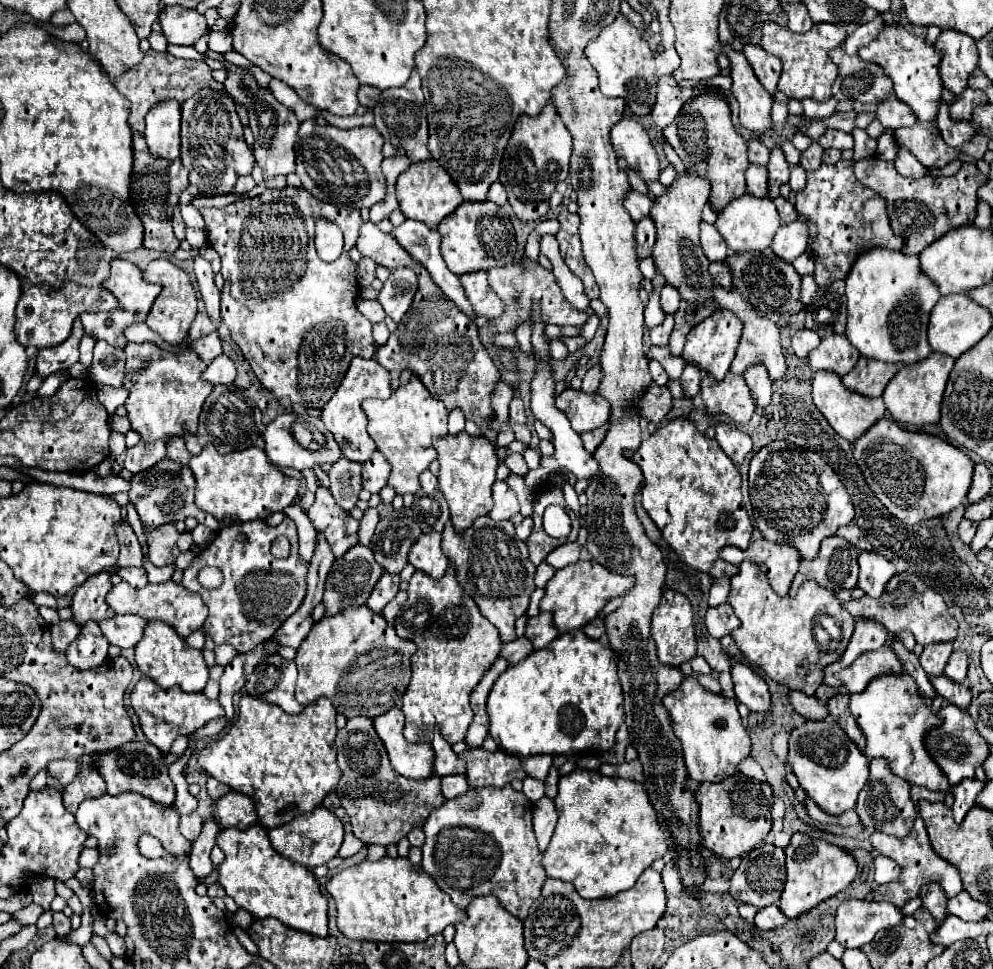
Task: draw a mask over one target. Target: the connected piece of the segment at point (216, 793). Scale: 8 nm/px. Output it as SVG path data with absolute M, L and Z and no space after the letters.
M208 777L208 783L206 783L206 789L208 789L208 795L216 801L216 799L220 799L222 795L226 795L228 791L230 791L230 787L228 785L224 785L224 783L220 783L220 781L216 781L214 777Z

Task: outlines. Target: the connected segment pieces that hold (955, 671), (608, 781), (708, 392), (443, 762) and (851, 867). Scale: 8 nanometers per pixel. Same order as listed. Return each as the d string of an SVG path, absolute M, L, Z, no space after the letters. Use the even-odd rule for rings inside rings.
M960 649L954 651L946 663L944 675L958 681L958 683L964 683L968 677L968 653L960 651Z
M576 769L564 775L558 783L558 795L554 799L558 811L558 825L554 829L552 841L542 857L542 867L548 877L568 881L576 887L576 891L586 899L612 897L620 891L634 887L638 877L652 861L660 859L668 851L666 835L660 829L660 823L654 815L654 809L648 801L648 795L642 783L634 779L606 777L598 771Z
M732 371L726 373L724 381L716 381L714 377L706 375L700 383L700 395L710 415L724 413L736 423L750 421L756 409L746 381Z
M438 726L434 729L432 747L436 751L436 765L434 765L436 775L444 777L444 775L452 775L452 773L466 773L466 771L462 771L466 767L464 761L454 753L452 745L446 739L442 739L442 733ZM456 769L460 769L460 771L456 771Z
M794 833L786 851L786 885L780 897L780 909L786 917L798 917L806 909L812 909L820 901L844 891L856 877L856 859L842 847L836 847L824 839L808 837L806 833Z

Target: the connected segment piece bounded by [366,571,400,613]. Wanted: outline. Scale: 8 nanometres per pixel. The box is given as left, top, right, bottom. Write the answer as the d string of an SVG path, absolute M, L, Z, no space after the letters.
M384 571L384 575L378 579L376 587L372 589L366 605L376 611L376 613L382 613L382 609L386 607L388 601L392 601L392 597L398 593L398 583L400 583L400 577L398 575L392 575L388 571Z

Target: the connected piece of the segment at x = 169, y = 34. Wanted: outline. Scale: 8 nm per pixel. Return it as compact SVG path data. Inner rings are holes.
M176 5L164 7L160 13L160 23L168 43L174 45L194 45L202 35L210 31L204 15L194 9L178 9Z

